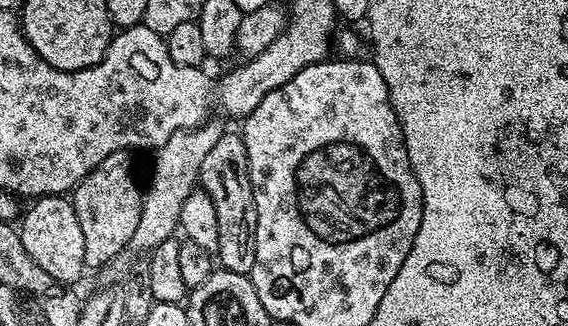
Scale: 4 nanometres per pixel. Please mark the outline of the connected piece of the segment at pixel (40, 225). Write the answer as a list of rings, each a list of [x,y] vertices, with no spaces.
[[[60,195],[39,196],[31,204],[34,205],[27,212],[25,209],[20,216],[20,221],[22,220],[20,231],[28,258],[32,258],[32,262],[36,262],[36,266],[40,266],[40,270],[44,270],[44,274],[52,274],[52,278],[58,281],[59,284],[73,285],[73,280],[80,279],[82,272],[87,271],[84,262],[84,233],[80,230],[80,218],[76,218],[73,203],[65,195]]]

